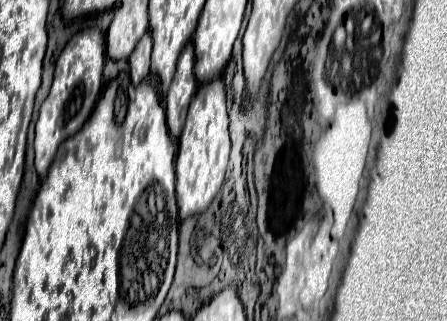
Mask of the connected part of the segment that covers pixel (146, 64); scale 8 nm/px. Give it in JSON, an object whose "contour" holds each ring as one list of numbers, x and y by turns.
{"contour":[[146,31,146,35,140,39,140,43,136,45,134,53,128,59,130,75,132,75,134,85,138,85,150,73,150,53,152,53,152,37]]}

